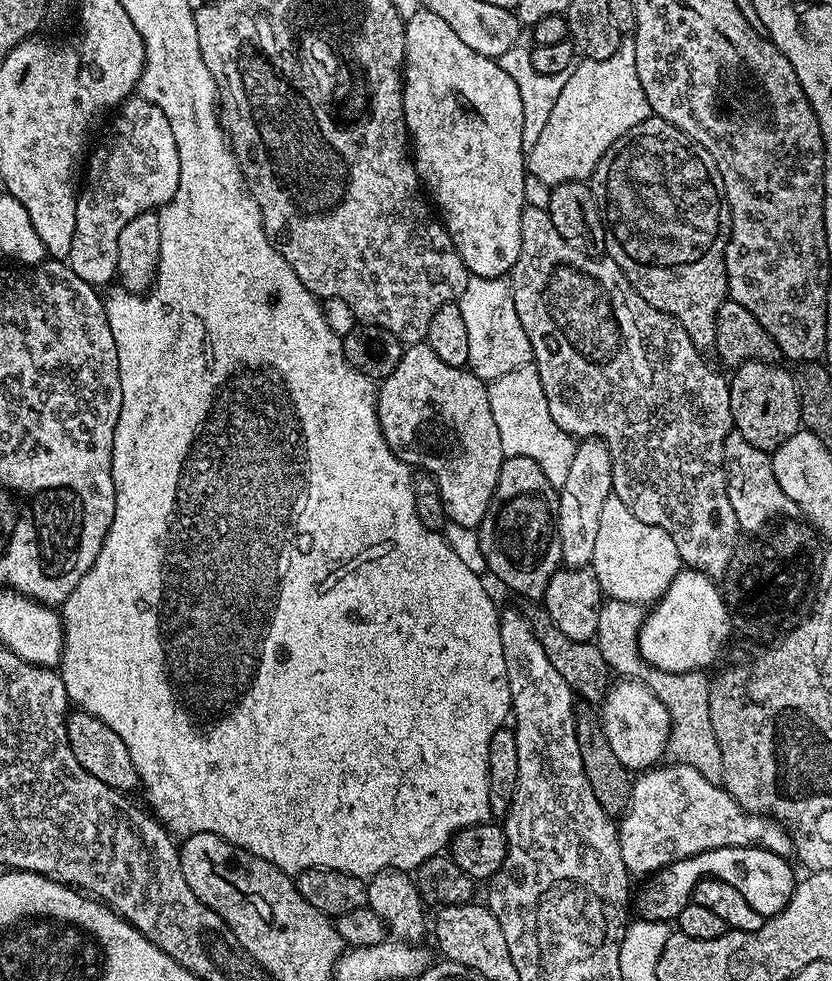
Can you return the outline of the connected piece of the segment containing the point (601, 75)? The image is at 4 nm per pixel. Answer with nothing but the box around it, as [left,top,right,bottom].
[540,42,646,177]

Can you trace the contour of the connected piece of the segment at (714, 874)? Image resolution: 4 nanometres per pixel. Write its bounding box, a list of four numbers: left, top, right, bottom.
[634,848,798,921]

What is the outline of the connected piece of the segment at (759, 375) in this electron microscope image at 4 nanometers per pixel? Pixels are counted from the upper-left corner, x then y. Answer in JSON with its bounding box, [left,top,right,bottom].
[728,360,801,453]

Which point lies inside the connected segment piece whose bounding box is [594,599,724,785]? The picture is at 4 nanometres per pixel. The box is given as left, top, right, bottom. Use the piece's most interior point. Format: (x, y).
(686, 696)

